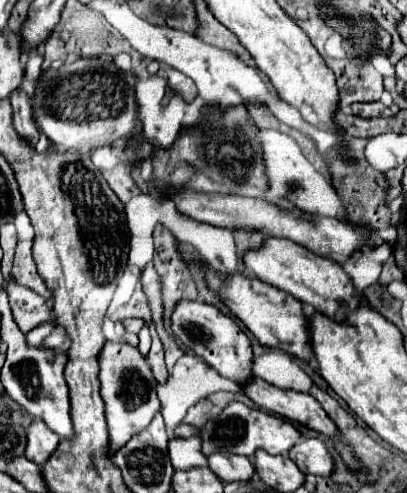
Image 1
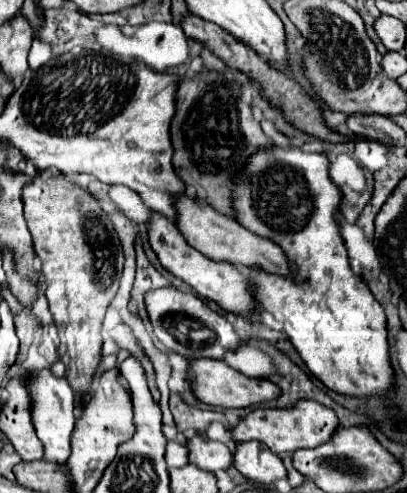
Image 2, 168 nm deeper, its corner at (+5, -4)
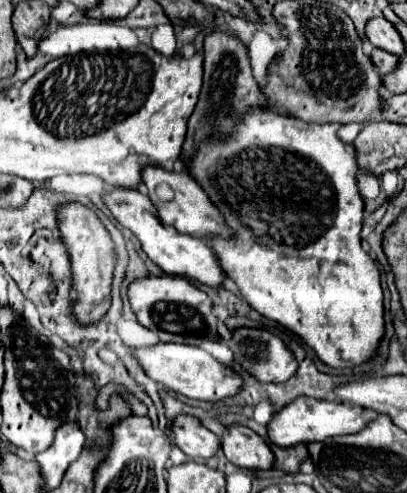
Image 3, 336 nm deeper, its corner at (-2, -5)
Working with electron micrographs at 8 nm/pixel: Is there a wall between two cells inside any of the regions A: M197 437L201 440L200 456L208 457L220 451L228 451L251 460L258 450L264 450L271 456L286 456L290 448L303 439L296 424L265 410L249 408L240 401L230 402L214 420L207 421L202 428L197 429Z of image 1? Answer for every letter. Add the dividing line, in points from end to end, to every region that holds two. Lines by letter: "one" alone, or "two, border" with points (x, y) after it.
A: one

